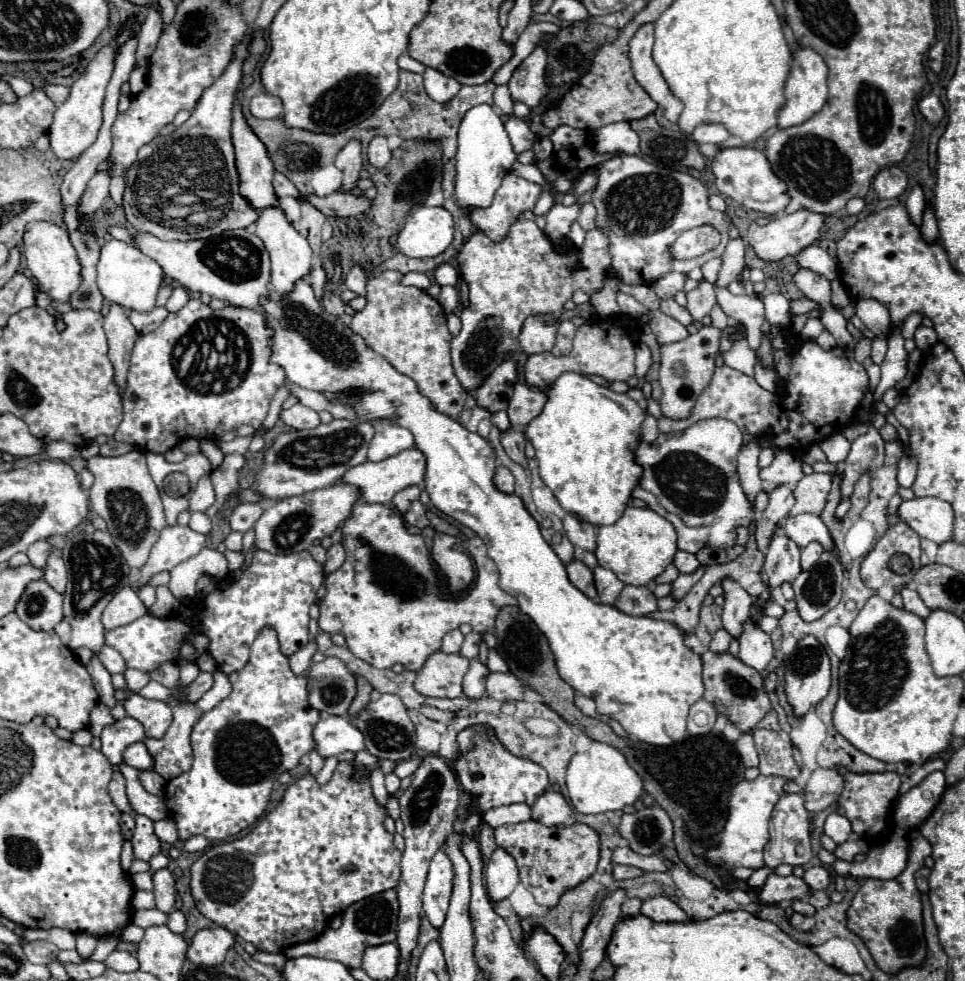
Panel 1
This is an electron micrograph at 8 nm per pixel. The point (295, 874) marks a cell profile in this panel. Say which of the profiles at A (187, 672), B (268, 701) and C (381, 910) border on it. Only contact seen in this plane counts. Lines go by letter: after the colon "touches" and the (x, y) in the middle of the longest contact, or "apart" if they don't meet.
A: apart
B: touches (238, 835)
C: touches (365, 898)

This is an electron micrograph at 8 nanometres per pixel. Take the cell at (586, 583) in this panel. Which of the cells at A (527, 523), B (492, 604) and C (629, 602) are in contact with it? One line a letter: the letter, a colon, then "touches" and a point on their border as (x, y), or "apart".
A: touches (577, 587)
B: apart
C: apart

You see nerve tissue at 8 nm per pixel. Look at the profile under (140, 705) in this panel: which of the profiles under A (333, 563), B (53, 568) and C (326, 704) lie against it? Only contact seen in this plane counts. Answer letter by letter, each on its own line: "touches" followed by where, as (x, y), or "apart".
A: apart
B: apart
C: apart

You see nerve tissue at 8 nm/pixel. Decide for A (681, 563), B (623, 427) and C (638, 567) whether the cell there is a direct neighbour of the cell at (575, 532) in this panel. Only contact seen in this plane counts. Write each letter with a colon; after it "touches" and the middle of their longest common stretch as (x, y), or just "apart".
A: apart
B: touches (582, 519)
C: touches (595, 539)

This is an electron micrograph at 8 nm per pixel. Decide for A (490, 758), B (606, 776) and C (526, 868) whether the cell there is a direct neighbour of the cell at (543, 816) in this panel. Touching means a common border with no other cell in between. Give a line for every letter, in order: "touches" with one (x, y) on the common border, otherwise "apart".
A: touches (540, 795)
B: touches (572, 806)
C: touches (552, 825)

